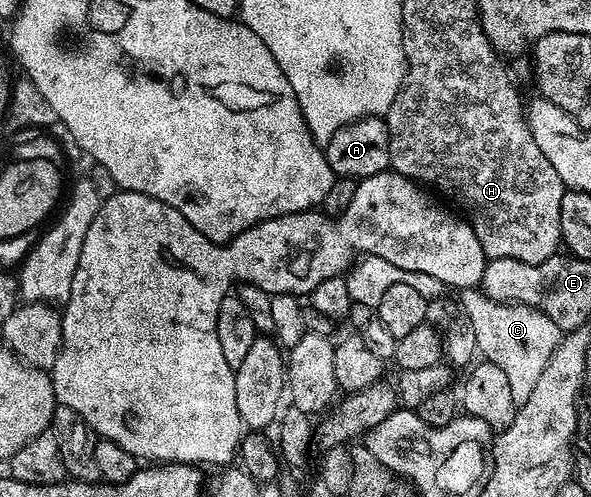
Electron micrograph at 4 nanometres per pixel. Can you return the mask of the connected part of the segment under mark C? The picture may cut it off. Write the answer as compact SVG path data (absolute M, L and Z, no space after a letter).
M475 288L462 291L458 297L458 305L473 328L476 351L505 372L515 399L528 398L541 372L545 372L545 364L549 364L553 348L557 348L561 337L559 326L532 306L495 302Z

